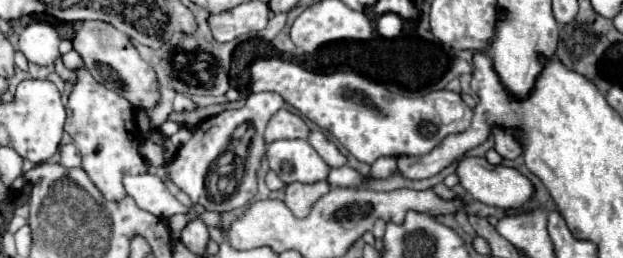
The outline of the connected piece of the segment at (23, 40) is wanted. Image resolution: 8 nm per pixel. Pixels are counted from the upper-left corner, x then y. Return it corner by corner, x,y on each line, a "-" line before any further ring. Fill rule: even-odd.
31,23
19,31
19,49
29,63
53,65
59,57
59,35
47,23

